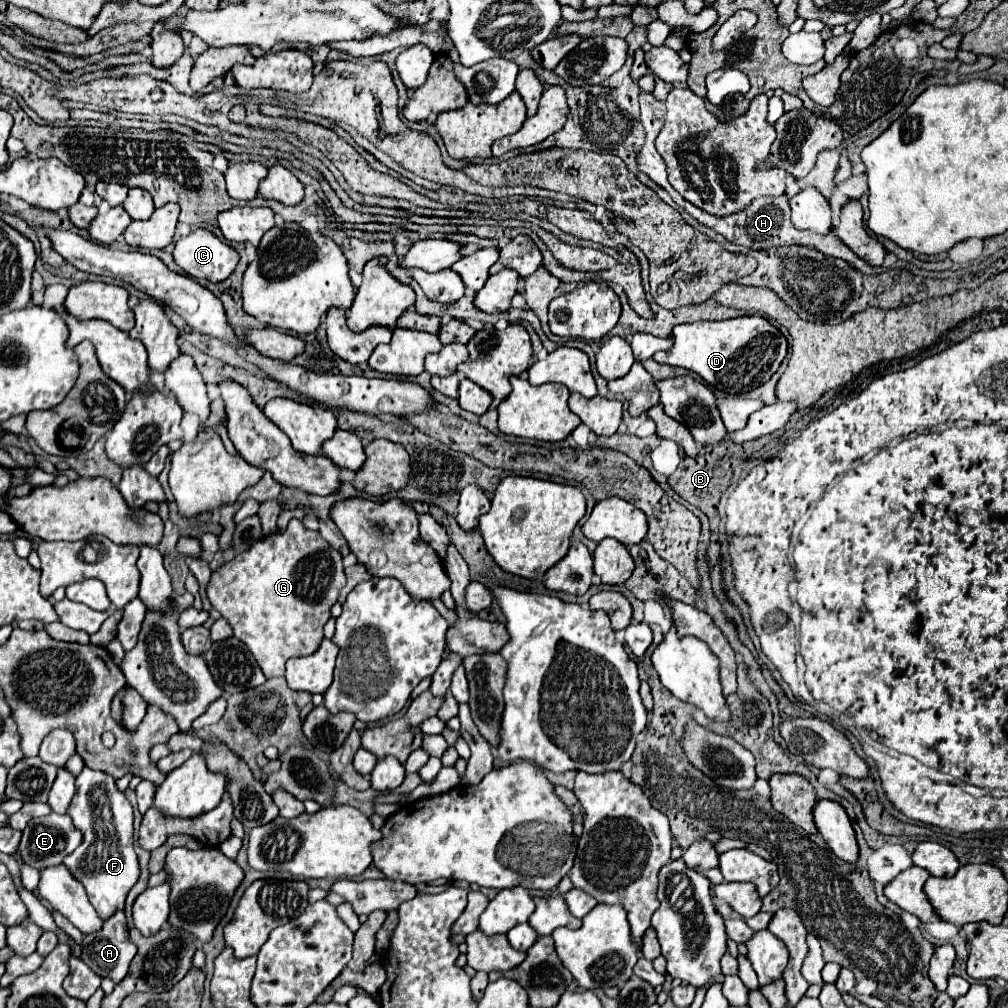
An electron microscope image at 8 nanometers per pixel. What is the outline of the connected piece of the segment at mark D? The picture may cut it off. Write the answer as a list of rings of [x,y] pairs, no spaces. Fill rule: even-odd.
[[[741,316],[721,322],[693,322],[673,328],[673,348],[653,356],[659,364],[681,366],[699,374],[709,386],[727,394],[743,394],[771,378],[787,356],[785,336],[761,316]]]

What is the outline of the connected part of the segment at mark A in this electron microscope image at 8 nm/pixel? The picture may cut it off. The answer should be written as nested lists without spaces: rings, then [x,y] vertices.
[[[123,912],[111,916],[99,934],[85,936],[81,960],[101,978],[113,980],[119,984],[129,970],[137,946],[131,942],[127,932],[127,918]]]

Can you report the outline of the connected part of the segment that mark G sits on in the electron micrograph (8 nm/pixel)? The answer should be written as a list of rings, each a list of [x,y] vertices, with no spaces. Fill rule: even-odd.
[[[291,520],[285,534],[271,534],[237,554],[211,574],[207,598],[229,622],[233,636],[241,640],[267,678],[283,676],[285,662],[293,656],[311,656],[323,640],[323,626],[331,618],[331,606],[345,586],[341,554],[319,532]]]

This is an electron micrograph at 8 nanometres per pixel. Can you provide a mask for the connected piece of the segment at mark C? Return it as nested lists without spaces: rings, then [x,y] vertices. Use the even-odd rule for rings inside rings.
[[[205,228],[175,242],[173,262],[191,278],[223,282],[239,262],[239,254]]]

